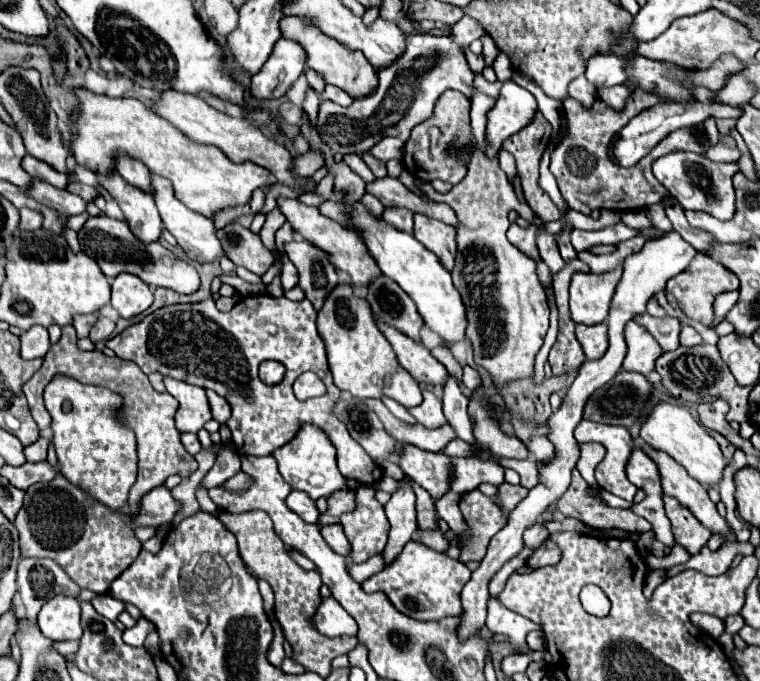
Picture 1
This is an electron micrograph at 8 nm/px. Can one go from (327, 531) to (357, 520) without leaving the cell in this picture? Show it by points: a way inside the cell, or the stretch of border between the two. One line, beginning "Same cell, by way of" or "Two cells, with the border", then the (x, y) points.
Two cells, with the border (340, 524), (343, 525), (345, 534), (347, 535), (347, 538), (349, 539), (349, 542), (352, 546), (350, 560)

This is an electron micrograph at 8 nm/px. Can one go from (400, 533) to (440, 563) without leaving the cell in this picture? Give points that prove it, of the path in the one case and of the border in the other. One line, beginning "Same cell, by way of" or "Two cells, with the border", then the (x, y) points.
Two cells, with the border (384, 567), (394, 563), (407, 545), (407, 542), (416, 538)

